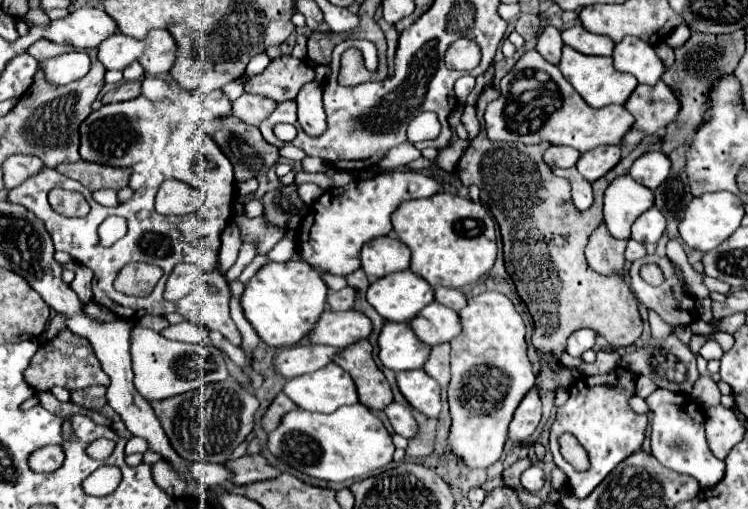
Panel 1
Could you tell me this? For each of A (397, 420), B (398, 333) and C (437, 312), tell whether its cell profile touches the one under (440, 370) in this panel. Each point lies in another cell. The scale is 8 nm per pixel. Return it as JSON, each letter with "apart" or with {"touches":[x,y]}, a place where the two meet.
{"A":"apart","B":{"touches":[427,358]},"C":{"touches":[441,343]}}

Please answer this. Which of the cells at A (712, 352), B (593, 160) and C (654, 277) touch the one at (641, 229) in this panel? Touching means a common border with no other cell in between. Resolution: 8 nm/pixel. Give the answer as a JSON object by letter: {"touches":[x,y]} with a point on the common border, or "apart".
{"A":"apart","B":"apart","C":"apart"}

